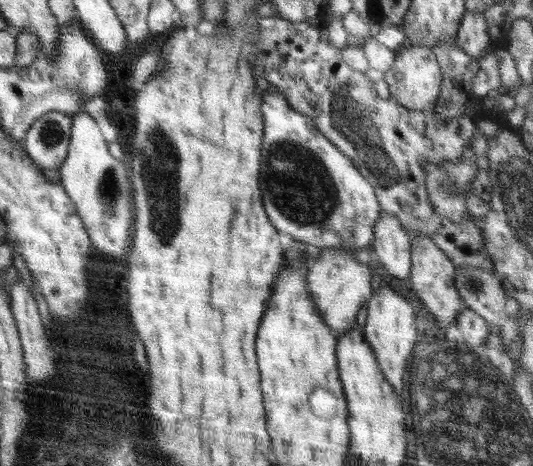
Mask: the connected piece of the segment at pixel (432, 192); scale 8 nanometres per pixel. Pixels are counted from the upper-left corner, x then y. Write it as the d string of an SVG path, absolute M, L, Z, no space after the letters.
M463 148L461 160L451 164L445 162L443 166L429 162L423 164L425 191L435 213L459 224L471 215L465 206L463 192L471 188L471 182L475 178L475 162L469 148Z

